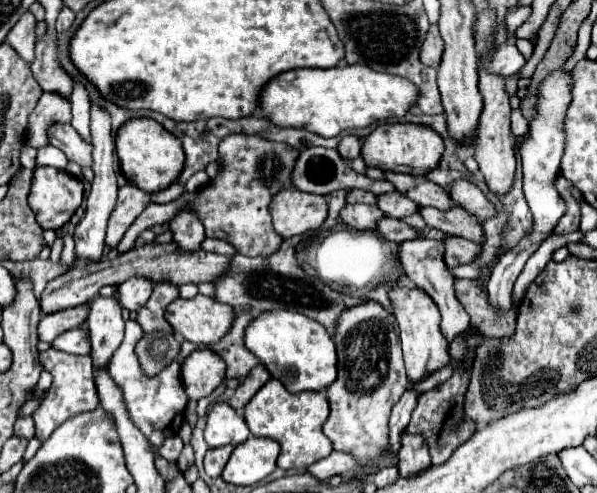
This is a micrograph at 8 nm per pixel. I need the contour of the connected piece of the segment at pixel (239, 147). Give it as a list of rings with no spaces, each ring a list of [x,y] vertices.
[[[226,135],[220,143],[218,157],[218,175],[214,181],[204,185],[194,193],[184,193],[180,199],[158,205],[150,203],[142,215],[130,225],[124,239],[118,243],[118,253],[130,251],[134,247],[136,237],[154,225],[170,223],[182,209],[192,209],[200,223],[206,227],[206,237],[224,239],[236,247],[238,253],[246,257],[270,257],[282,245],[282,237],[278,237],[272,227],[270,217],[270,201],[282,189],[292,189],[292,171],[298,161],[300,151],[292,149],[286,143],[268,141],[258,135]]]

